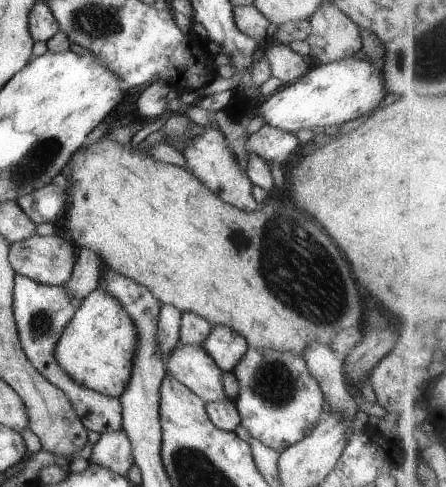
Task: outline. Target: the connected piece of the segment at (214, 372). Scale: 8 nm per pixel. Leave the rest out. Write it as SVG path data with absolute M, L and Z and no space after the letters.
M180 343L164 362L166 373L205 402L230 400L222 385L222 370L202 346Z

